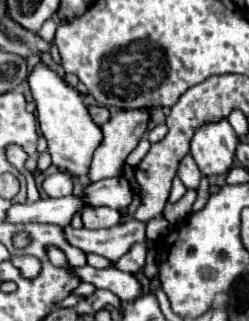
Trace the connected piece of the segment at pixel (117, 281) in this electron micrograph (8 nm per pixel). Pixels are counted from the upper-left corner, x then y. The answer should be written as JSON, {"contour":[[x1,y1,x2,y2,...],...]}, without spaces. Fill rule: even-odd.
{"contour":[[91,265,73,267,71,273,79,277,79,281,93,283,97,289,109,289,121,301,135,301,141,295,141,285,131,273,123,273,119,269,95,269]]}

